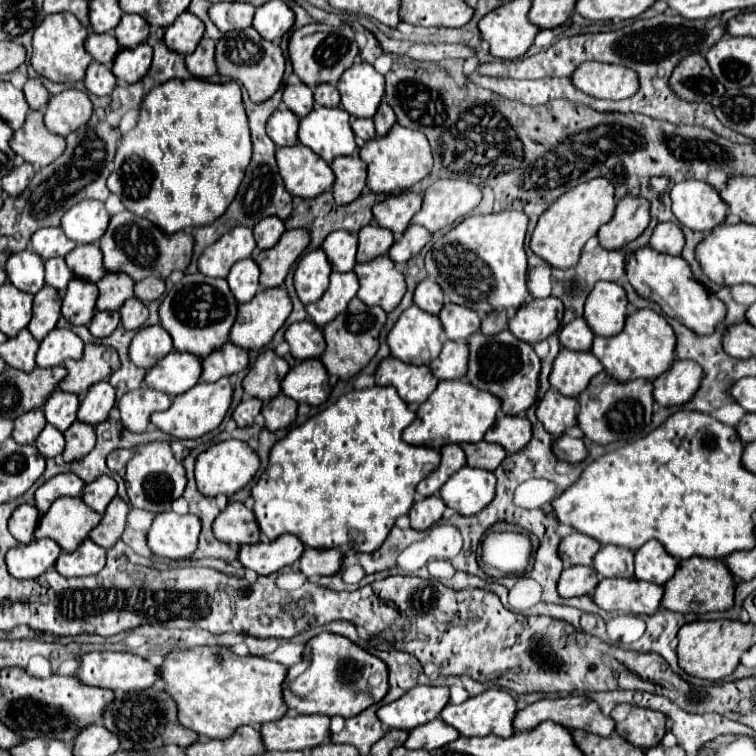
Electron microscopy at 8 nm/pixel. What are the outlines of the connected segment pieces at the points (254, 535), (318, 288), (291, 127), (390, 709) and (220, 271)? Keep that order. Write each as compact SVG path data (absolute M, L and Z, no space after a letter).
M230 501L220 517L216 517L212 529L216 539L238 547L254 545L260 541L260 527L256 517L250 509L244 507L244 503Z
M322 249L310 251L298 261L298 267L294 273L294 287L304 305L318 301L326 293L330 283L330 273L332 273L332 267L324 257Z
M278 109L268 119L266 133L278 147L292 147L298 143L298 117L290 109Z
M416 685L398 701L382 705L378 719L388 729L414 729L440 715L440 709L448 703L448 687Z
M236 227L224 237L220 237L214 245L206 247L198 259L198 269L206 277L228 277L232 265L240 259L246 259L254 253L256 241L252 229Z

